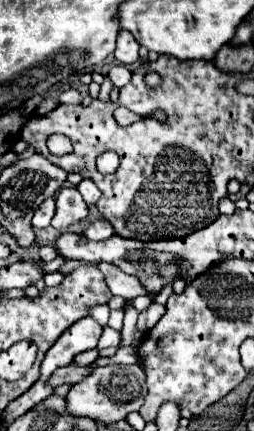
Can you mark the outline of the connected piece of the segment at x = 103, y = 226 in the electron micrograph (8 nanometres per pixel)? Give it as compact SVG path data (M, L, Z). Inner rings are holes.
M96 219L96 221L92 221L92 223L84 229L82 235L88 237L90 241L104 241L104 239L108 239L108 237L114 235L114 229L112 229L112 225L110 225L108 221Z

